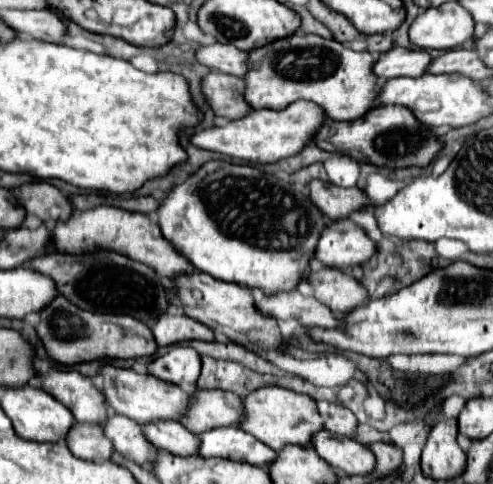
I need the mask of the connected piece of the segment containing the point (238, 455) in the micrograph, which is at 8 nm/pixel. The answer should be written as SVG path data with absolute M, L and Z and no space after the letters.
M220 426L214 430L206 430L198 434L198 438L198 454L204 458L220 456L238 462L248 462L260 468L276 458L274 450L270 450L264 442L256 440L254 436L242 432L236 426Z

